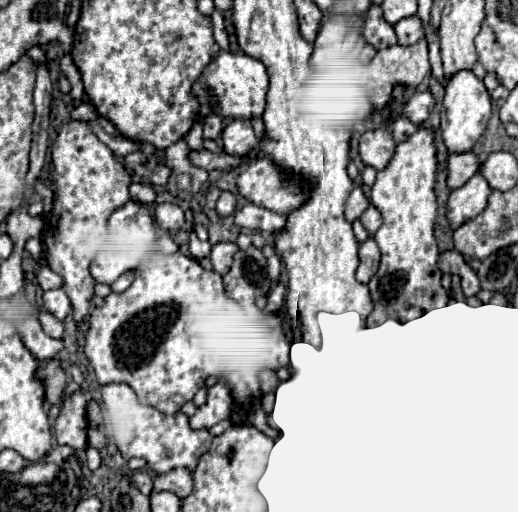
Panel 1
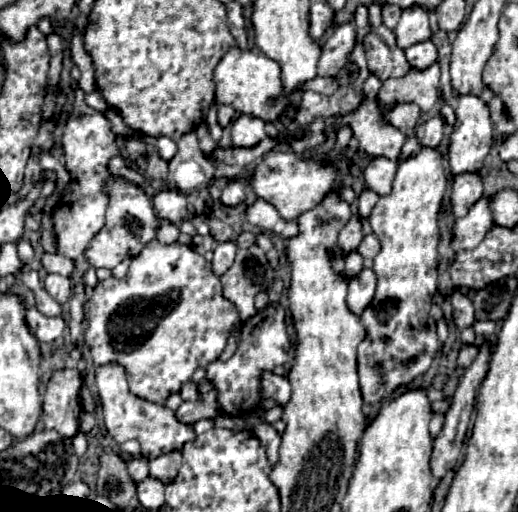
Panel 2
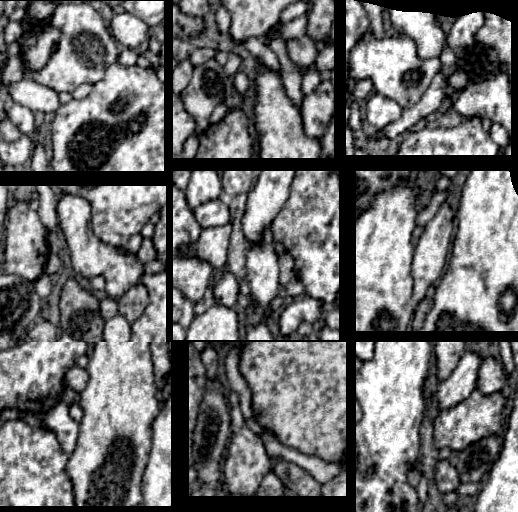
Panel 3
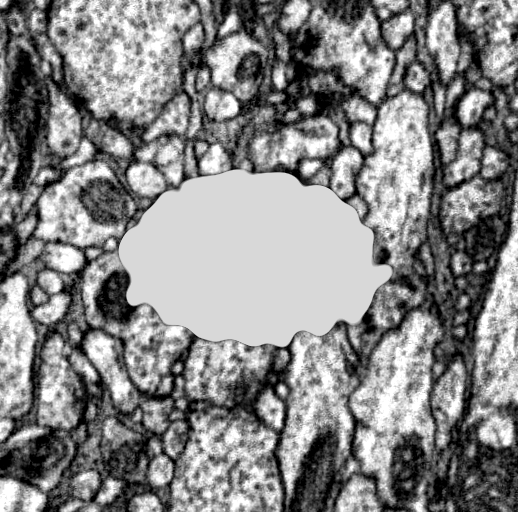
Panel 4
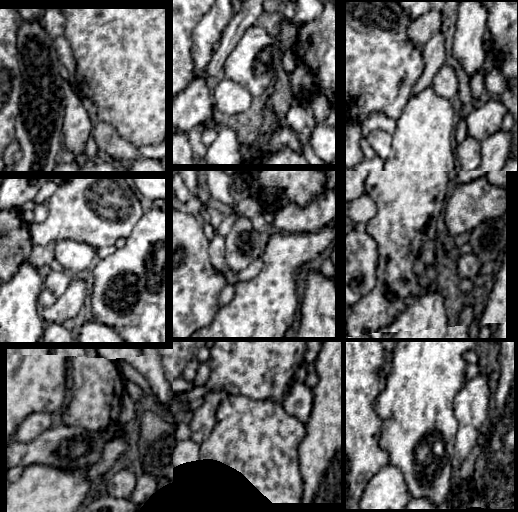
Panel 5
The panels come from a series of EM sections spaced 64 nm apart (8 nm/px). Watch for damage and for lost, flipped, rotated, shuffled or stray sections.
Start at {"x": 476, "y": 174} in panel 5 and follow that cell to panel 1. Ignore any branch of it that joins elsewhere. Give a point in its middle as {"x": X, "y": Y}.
{"x": 467, "y": 203}

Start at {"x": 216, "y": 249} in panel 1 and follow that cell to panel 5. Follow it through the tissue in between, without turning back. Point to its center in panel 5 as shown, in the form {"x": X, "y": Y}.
{"x": 217, "y": 247}

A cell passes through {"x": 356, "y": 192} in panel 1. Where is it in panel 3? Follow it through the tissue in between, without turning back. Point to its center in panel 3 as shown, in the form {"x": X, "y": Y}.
{"x": 303, "y": 51}

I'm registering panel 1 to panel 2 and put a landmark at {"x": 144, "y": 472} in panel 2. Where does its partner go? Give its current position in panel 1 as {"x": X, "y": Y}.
{"x": 158, "y": 483}

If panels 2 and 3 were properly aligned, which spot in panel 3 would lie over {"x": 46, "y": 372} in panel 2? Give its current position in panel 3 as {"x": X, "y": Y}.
{"x": 9, "y": 214}

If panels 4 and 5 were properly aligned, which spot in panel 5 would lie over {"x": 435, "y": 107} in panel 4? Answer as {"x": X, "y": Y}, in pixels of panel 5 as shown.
{"x": 455, "y": 116}

